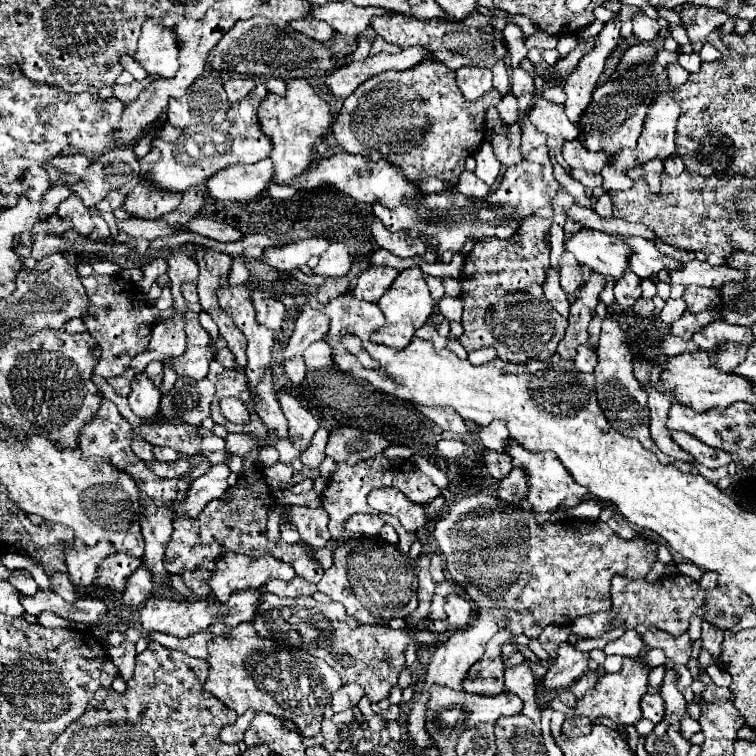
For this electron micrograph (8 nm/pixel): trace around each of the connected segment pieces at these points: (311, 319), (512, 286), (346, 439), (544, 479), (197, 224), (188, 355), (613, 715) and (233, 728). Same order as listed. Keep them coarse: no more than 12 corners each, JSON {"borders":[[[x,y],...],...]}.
{"borders":[[[302,303],[284,359],[328,333],[328,317]],[[552,219],[464,259],[460,343],[546,361],[568,321],[548,305]],[[340,425],[326,455],[336,463],[372,459],[392,443],[380,433]],[[518,441],[504,443],[512,465],[528,475],[534,511],[556,511],[588,489],[572,481],[554,453],[528,453]],[[194,217],[184,231],[222,241],[240,241],[238,229],[206,219]],[[186,309],[186,351],[164,365],[180,377],[208,375],[210,335]],[[640,657],[602,675],[578,701],[562,733],[586,733],[594,719],[616,725],[642,719],[652,671]],[[246,711],[222,729],[224,743],[244,739],[254,713]]]}

